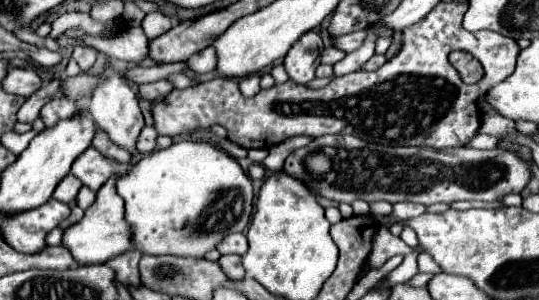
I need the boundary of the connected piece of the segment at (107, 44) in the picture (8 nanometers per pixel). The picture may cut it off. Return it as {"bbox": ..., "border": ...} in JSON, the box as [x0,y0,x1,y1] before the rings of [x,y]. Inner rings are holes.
{"bbox":[77,27,147,61],"border":[[[131,27],[111,39],[103,39],[103,37],[83,37],[77,39],[79,43],[87,43],[103,53],[107,53],[109,57],[121,59],[121,61],[143,61],[147,57],[147,37],[143,33],[141,27]]]}

